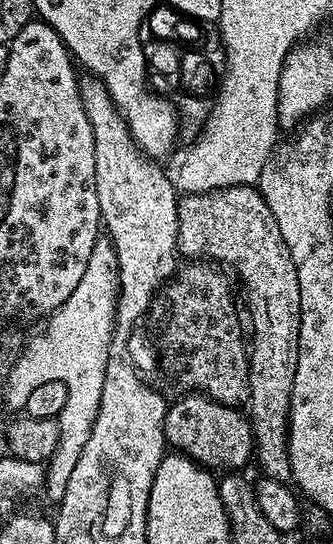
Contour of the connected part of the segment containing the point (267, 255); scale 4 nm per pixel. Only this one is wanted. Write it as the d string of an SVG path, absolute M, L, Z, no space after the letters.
M231 186L209 193L184 194L178 200L177 248L191 259L245 265L245 285L253 289L247 295L253 325L247 413L254 437L254 458L264 476L286 482L292 478L288 440L290 395L298 370L301 300L298 271L285 236L256 186Z

